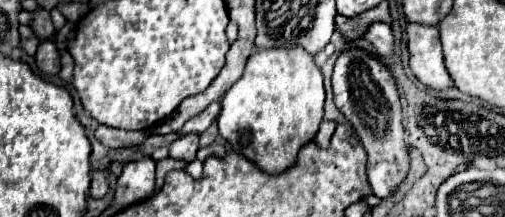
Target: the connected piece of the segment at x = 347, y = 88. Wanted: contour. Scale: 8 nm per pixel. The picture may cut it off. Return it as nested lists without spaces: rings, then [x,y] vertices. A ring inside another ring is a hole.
[[[345,44],[345,50],[337,58],[333,70],[333,92],[337,108],[351,122],[369,154],[367,176],[373,194],[379,198],[393,196],[399,184],[409,174],[409,146],[403,136],[405,130],[401,122],[399,90],[389,68],[381,64],[377,58],[371,58],[367,50],[357,48],[353,44]]]

